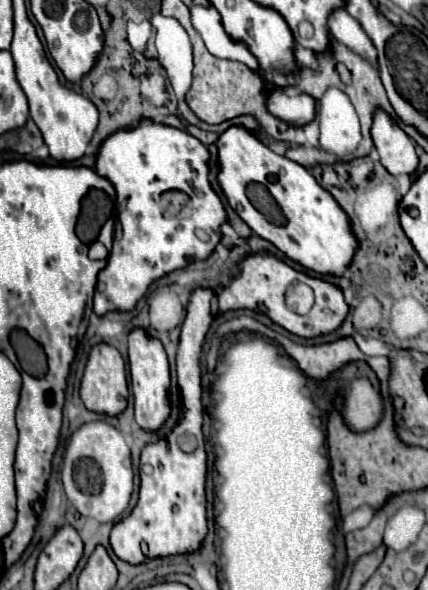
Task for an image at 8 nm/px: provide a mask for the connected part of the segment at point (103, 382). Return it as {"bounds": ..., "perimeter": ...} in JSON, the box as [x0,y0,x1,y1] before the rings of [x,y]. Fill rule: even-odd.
{"bounds":[80,344,128,414],"perimeter":[[[96,344],[92,346],[88,354],[88,362],[84,368],[84,376],[80,382],[80,398],[84,406],[92,412],[104,412],[104,414],[120,414],[126,408],[128,398],[128,382],[126,382],[126,366],[120,356],[120,352],[110,344]]]}

